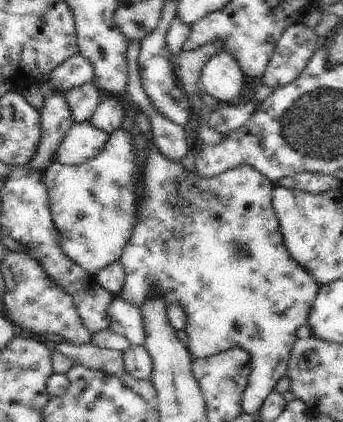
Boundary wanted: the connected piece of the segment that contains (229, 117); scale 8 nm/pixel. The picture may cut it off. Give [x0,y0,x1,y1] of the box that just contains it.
[207,103,259,135]

